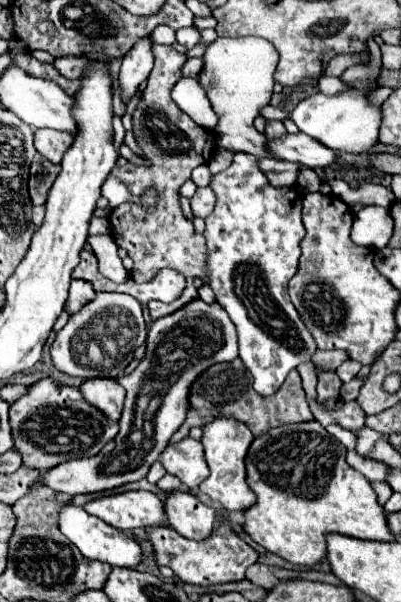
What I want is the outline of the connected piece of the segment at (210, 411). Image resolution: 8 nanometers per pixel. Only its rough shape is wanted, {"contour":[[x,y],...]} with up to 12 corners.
{"contour":[[240,359],[212,365],[192,385],[198,423],[218,415],[254,435],[284,421],[310,421],[298,371],[260,397]]}

